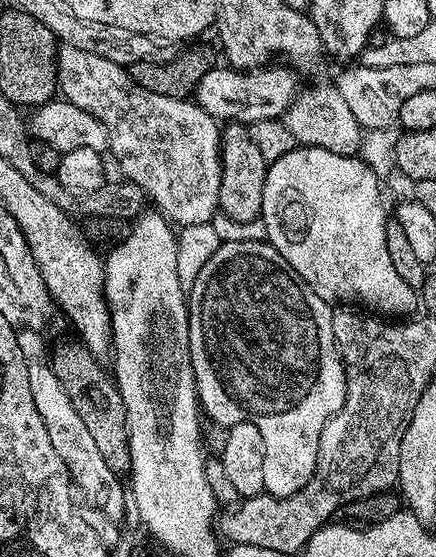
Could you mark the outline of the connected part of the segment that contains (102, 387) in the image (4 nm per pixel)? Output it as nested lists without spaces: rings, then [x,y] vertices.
[[[78,339],[66,341],[63,345],[53,346],[52,364],[56,371],[56,379],[60,379],[60,387],[72,399],[72,407],[80,415],[80,420],[87,425],[92,440],[100,455],[104,455],[104,463],[115,467],[125,466],[130,460],[130,451],[126,444],[126,412],[124,399],[120,395],[114,378],[109,372],[102,370],[103,362],[94,357]]]

